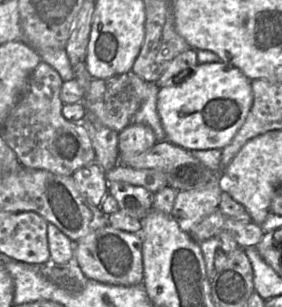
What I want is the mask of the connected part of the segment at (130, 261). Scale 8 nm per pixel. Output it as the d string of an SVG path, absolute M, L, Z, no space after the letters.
M107 223L74 242L75 258L83 275L91 280L117 286L143 283L142 237L117 229Z

